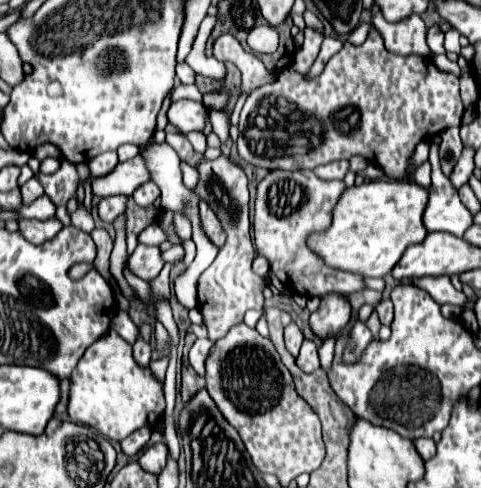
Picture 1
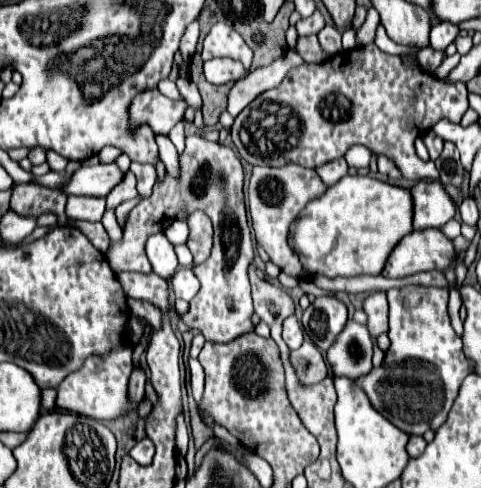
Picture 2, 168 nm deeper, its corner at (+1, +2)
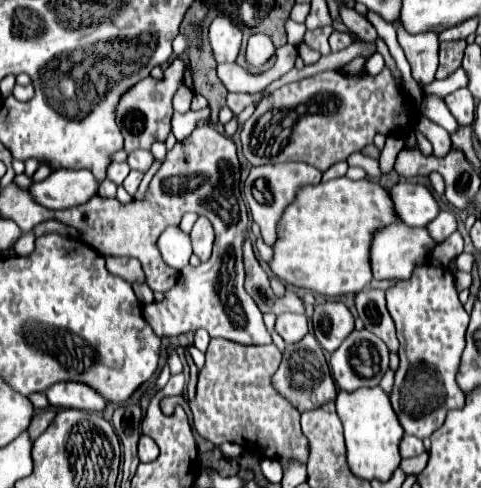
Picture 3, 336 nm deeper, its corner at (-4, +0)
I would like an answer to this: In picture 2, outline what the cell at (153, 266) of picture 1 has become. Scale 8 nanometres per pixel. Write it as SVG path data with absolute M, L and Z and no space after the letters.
M162 232L152 234L148 238L146 254L148 254L148 260L152 264L154 274L158 274L162 278L170 278L176 272L178 258L176 258L174 246L168 242L168 238Z

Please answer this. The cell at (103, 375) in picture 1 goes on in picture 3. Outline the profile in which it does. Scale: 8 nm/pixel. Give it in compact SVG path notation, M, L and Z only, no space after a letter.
M61 382L53 384L47 392L49 404L55 408L77 408L85 412L103 412L107 406L107 400L103 396L97 396L93 388L81 382Z

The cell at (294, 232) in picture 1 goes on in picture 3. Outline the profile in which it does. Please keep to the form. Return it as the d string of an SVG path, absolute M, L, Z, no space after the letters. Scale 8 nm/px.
M285 162L285 164L267 164L251 168L251 174L243 188L243 200L247 200L253 222L259 224L261 236L267 246L273 246L277 242L277 224L285 212L285 208L295 200L299 188L305 184L319 184L321 172L305 162Z

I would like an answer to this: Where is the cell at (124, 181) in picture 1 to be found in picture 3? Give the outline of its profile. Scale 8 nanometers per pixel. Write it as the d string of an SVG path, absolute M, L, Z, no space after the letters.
M55 170L43 182L35 182L29 192L45 208L71 208L85 204L99 192L101 182L89 170Z

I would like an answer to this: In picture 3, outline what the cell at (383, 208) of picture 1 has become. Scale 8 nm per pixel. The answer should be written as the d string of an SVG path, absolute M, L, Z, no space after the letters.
M343 176L317 186L305 186L277 226L279 238L269 266L277 278L317 294L361 292L371 282L369 248L375 232L397 222L401 220L393 212L393 198L369 178L349 180Z

